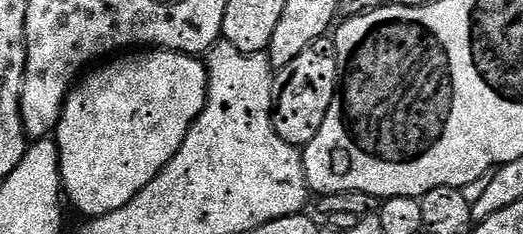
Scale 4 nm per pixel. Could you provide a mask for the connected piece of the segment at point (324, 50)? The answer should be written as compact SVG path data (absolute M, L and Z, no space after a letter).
M326 36L315 40L291 64L276 71L273 84L273 123L275 132L287 140L287 144L304 148L319 128L323 128L323 120L327 120L327 108L331 108L331 100L337 94L339 71L337 69L337 43Z

